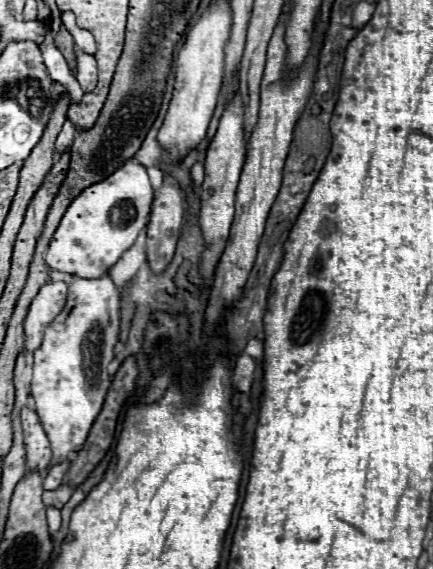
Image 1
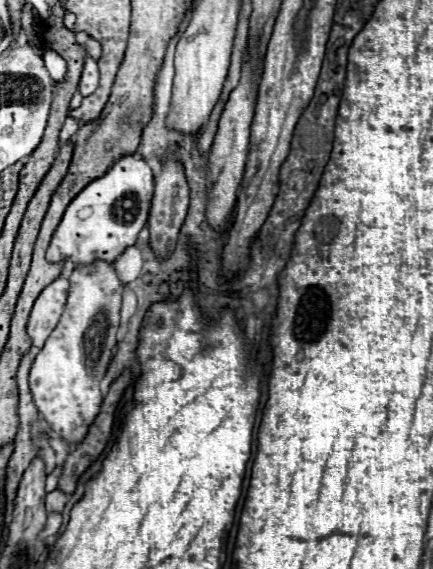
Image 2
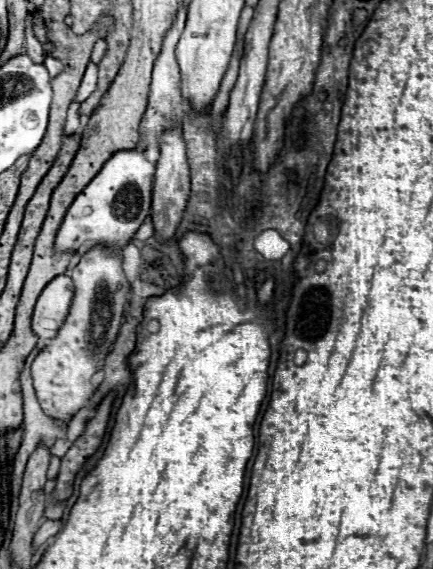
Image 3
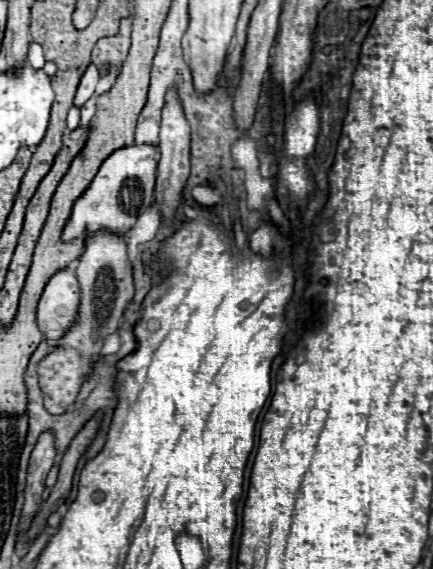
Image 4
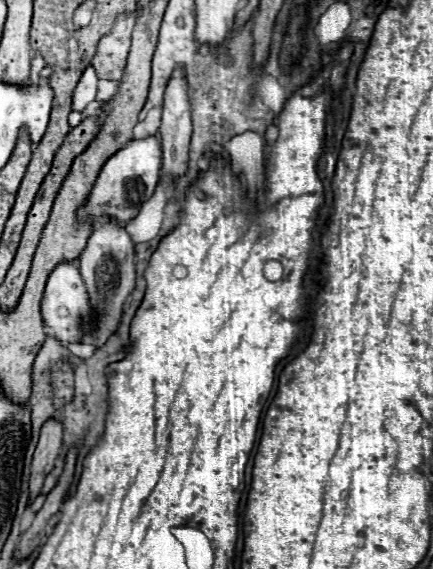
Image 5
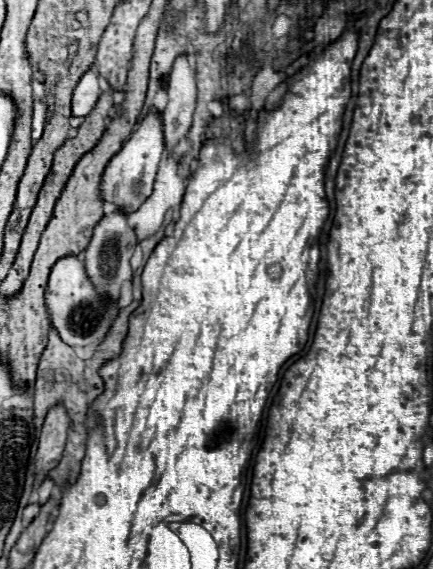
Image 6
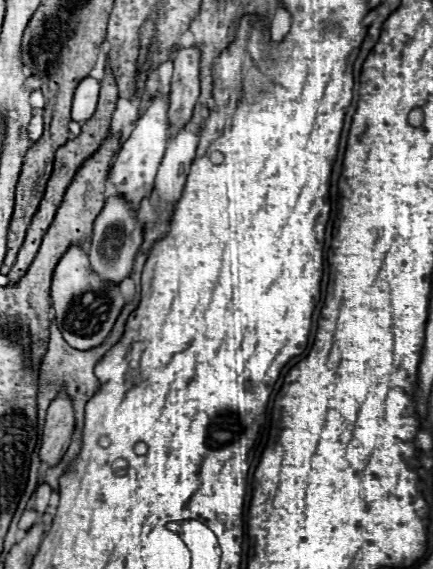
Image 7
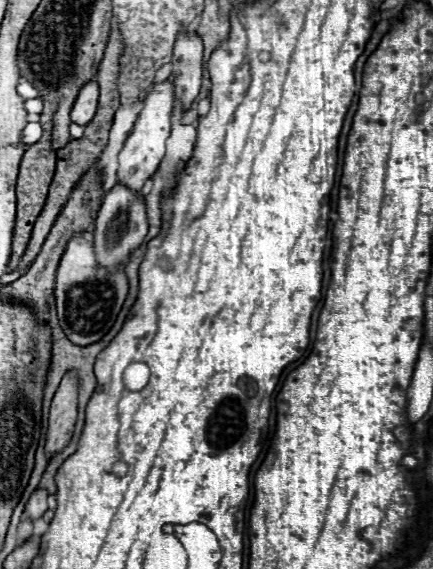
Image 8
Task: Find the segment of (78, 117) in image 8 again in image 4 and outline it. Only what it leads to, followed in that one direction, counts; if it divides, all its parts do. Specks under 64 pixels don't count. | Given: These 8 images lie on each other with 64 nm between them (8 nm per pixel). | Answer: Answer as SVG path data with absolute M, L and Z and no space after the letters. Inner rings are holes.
M90 64L80 80L80 86L78 86L78 92L76 92L76 98L74 98L74 106L82 108L86 104L86 100L90 100L94 96L94 88L98 84L98 68L94 64Z

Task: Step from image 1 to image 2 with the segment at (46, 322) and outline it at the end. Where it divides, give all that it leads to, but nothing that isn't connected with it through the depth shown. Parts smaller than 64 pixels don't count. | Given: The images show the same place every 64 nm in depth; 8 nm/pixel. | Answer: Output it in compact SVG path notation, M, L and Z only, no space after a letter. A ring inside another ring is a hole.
M56 278L36 298L28 320L28 334L32 338L32 346L42 346L50 336L50 332L56 328L66 308L68 288L70 288L70 282L66 278Z

